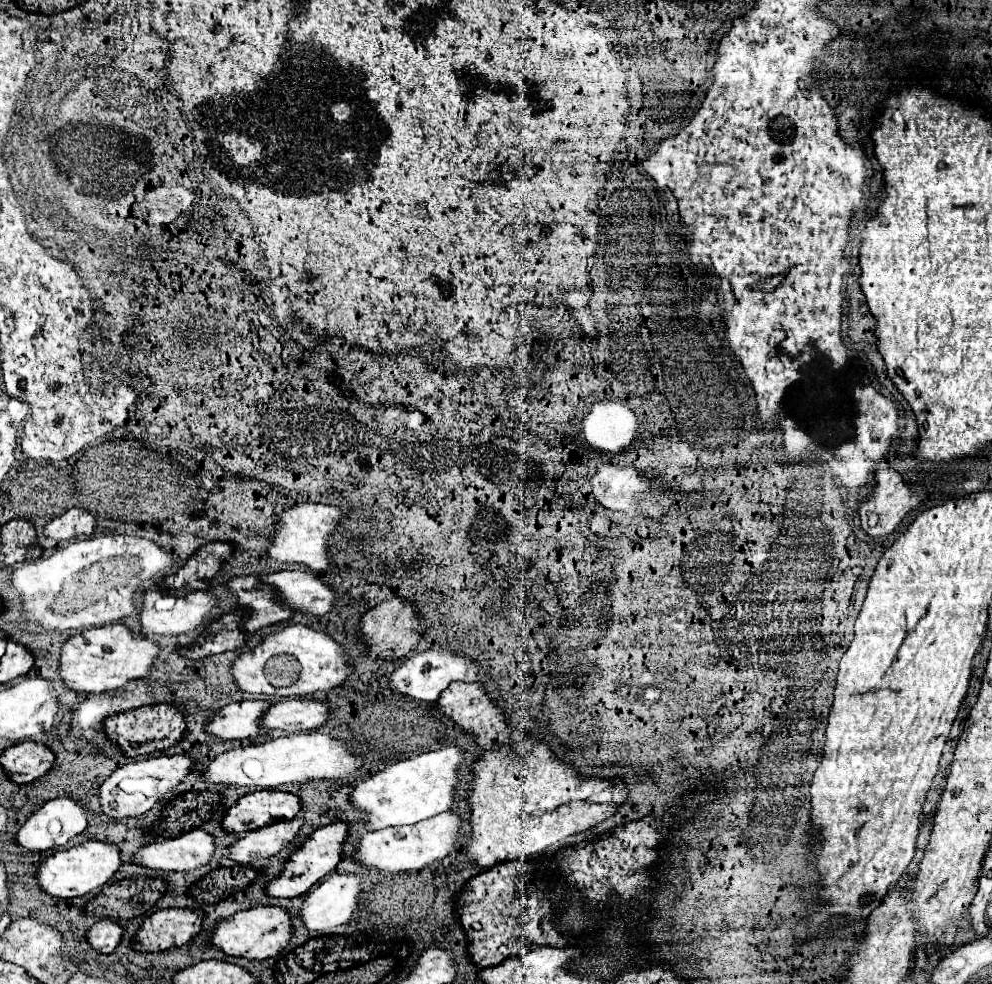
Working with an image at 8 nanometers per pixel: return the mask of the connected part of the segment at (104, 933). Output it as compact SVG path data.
M101 919L97 921L87 933L85 939L91 945L93 951L99 953L113 953L113 949L119 945L123 935L123 927L117 921L109 921L109 919Z

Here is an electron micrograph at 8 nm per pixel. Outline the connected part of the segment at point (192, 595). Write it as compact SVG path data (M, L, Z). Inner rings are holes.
M151 587L143 593L143 605L139 613L139 623L141 623L139 633L147 637L147 635L181 635L195 631L197 627L205 625L205 617L213 607L215 607L215 597L211 593L189 591L189 589L161 591L159 587Z

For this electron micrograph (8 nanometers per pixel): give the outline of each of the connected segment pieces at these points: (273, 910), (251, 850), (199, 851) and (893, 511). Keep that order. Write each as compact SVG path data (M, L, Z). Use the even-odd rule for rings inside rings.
M255 907L255 909L239 911L227 919L219 919L209 939L211 947L223 951L225 955L245 957L245 959L277 957L281 949L287 947L289 941L291 941L291 917L287 911L279 907Z
M293 819L247 831L243 833L241 839L229 845L225 857L237 865L253 865L267 861L297 837L301 825L303 825L301 819Z
M193 829L179 837L145 845L141 851L135 851L131 863L161 871L191 871L207 865L213 851L213 837L203 829Z
M877 469L875 471L875 489L865 497L859 507L861 529L871 537L881 537L891 533L903 517L915 509L925 499L923 489L915 489L913 485L903 483L903 477L893 469ZM875 513L879 517L877 525L869 525L869 515Z

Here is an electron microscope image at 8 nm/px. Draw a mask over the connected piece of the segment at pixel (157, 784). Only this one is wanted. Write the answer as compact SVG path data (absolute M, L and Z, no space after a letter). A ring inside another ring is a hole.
M159 755L149 759L139 759L115 769L99 787L99 803L101 811L107 817L123 819L123 817L137 817L157 805L175 785L179 785L191 771L195 761L187 755Z

